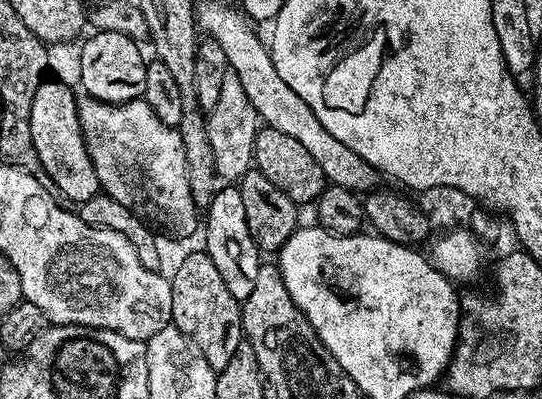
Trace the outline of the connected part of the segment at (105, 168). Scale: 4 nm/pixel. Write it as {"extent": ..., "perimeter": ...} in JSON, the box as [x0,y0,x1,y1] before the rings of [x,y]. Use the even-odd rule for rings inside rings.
{"extent":[77,94,199,232],"perimeter":[[[85,94],[78,99],[77,113],[81,133],[85,145],[89,147],[89,157],[95,166],[95,174],[104,195],[115,198],[115,202],[127,206],[146,222],[162,224],[173,232],[193,232],[196,228],[198,231],[199,207],[192,200],[187,180],[187,165],[184,162],[183,138],[177,128],[159,122],[155,110],[151,110],[144,98],[126,100],[124,104],[107,104],[104,100],[97,100],[94,96]]]}

